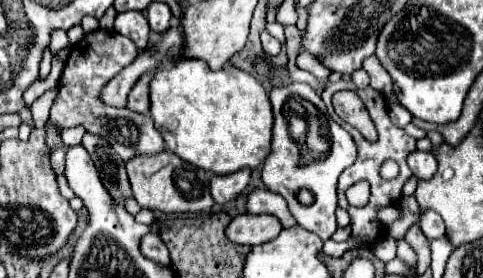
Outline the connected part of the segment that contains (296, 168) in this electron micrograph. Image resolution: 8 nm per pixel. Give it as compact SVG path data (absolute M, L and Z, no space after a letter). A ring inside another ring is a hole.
M292 82L288 86L284 86L284 88L272 88L270 90L270 104L272 104L272 112L274 112L274 130L272 130L272 146L270 146L268 160L264 160L264 166L262 166L262 180L264 180L264 186L270 192L276 192L276 194L284 196L292 216L296 218L296 222L302 228L314 232L322 240L328 240L334 234L334 230L338 228L336 226L336 216L334 216L334 210L338 206L336 204L338 176L342 174L344 168L348 168L356 160L356 144L354 144L352 136L342 126L338 126L338 123L328 119L331 136L330 152L322 160L314 160L310 164L300 164L300 148L290 138L290 134L288 134L288 120L284 116L284 102L290 96L300 96L300 98L304 96L304 100L311 102L313 105L324 104L322 98L308 84ZM300 190L310 190L312 202L308 202L308 204L300 202L300 198L298 198Z

